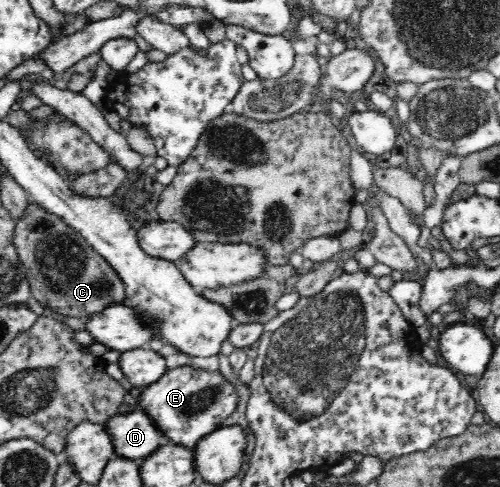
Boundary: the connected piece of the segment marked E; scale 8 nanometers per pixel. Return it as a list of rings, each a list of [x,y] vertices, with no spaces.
[[[185,364],[168,370],[155,384],[147,386],[138,396],[138,404],[165,431],[169,443],[195,447],[204,436],[215,432],[223,425],[223,420],[235,412],[239,396],[237,387],[219,370],[209,372],[205,368]]]

